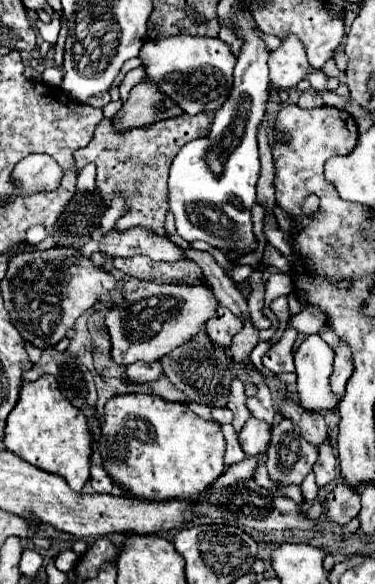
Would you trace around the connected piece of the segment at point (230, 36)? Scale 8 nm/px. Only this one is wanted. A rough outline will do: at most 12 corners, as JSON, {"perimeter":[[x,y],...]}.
{"perimeter":[[220,24],[218,38],[234,46],[234,54],[238,56],[240,42],[228,26]]}

